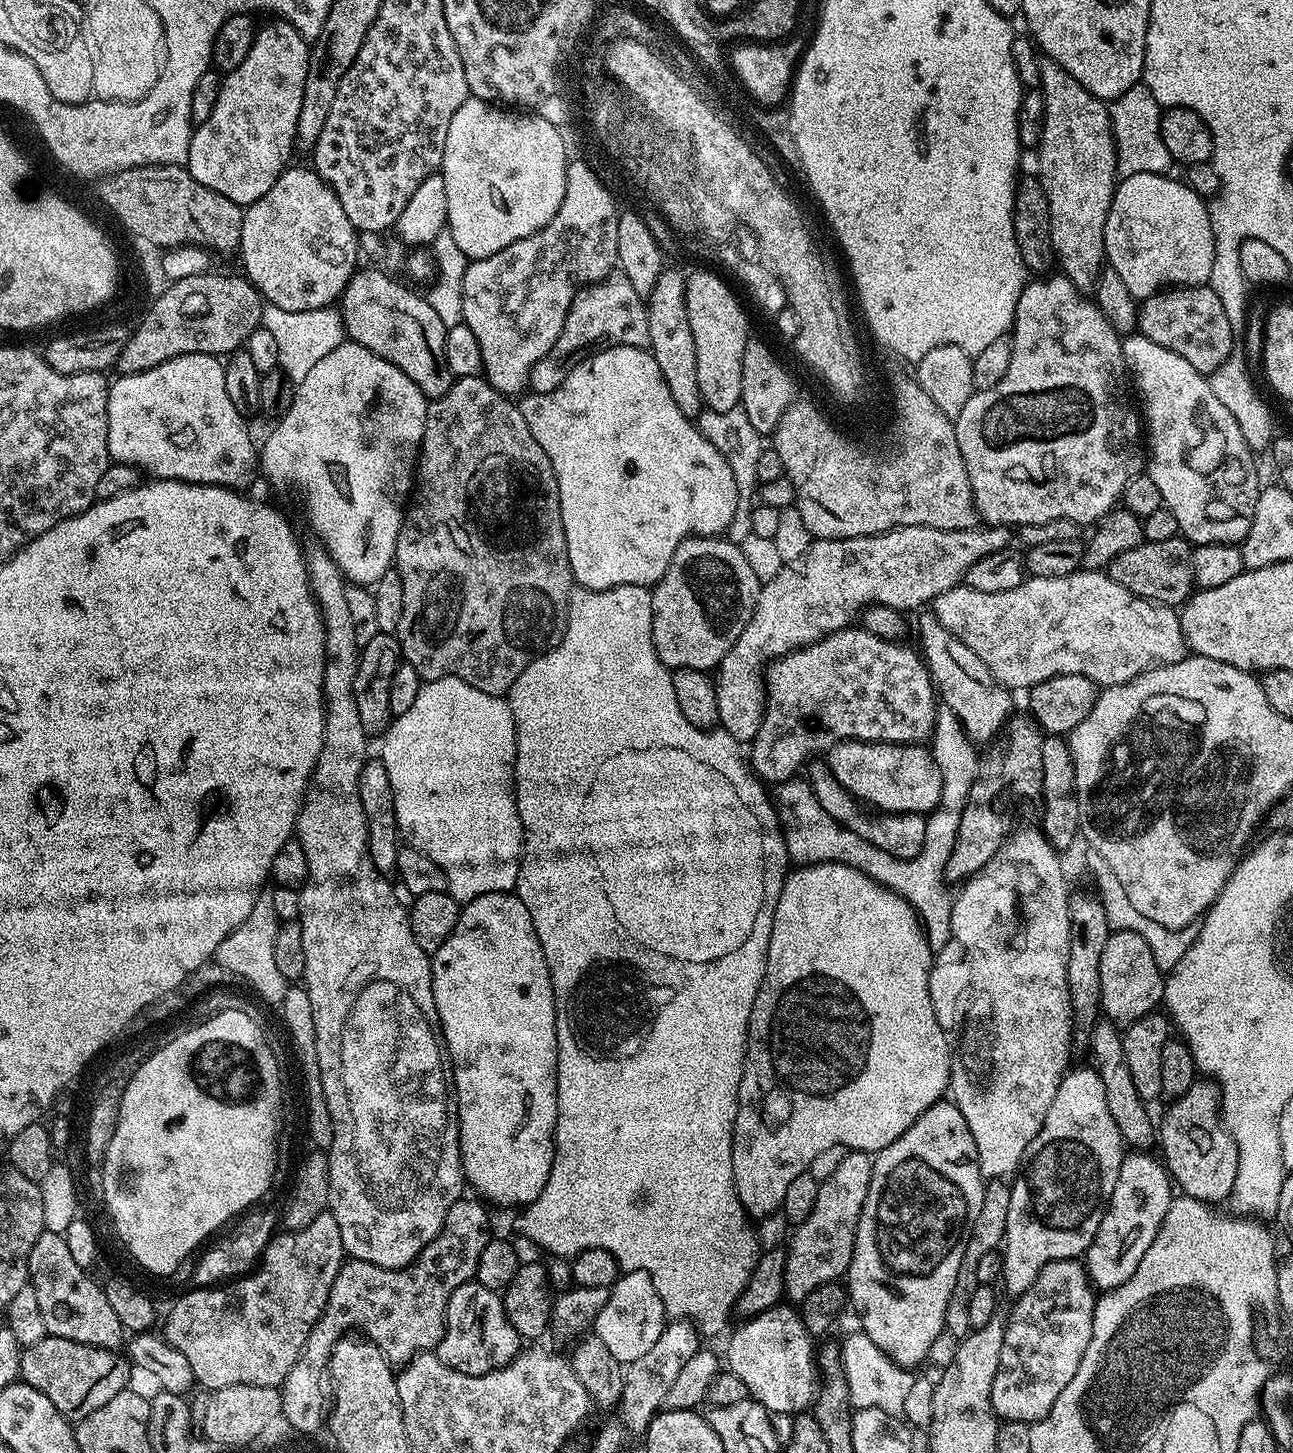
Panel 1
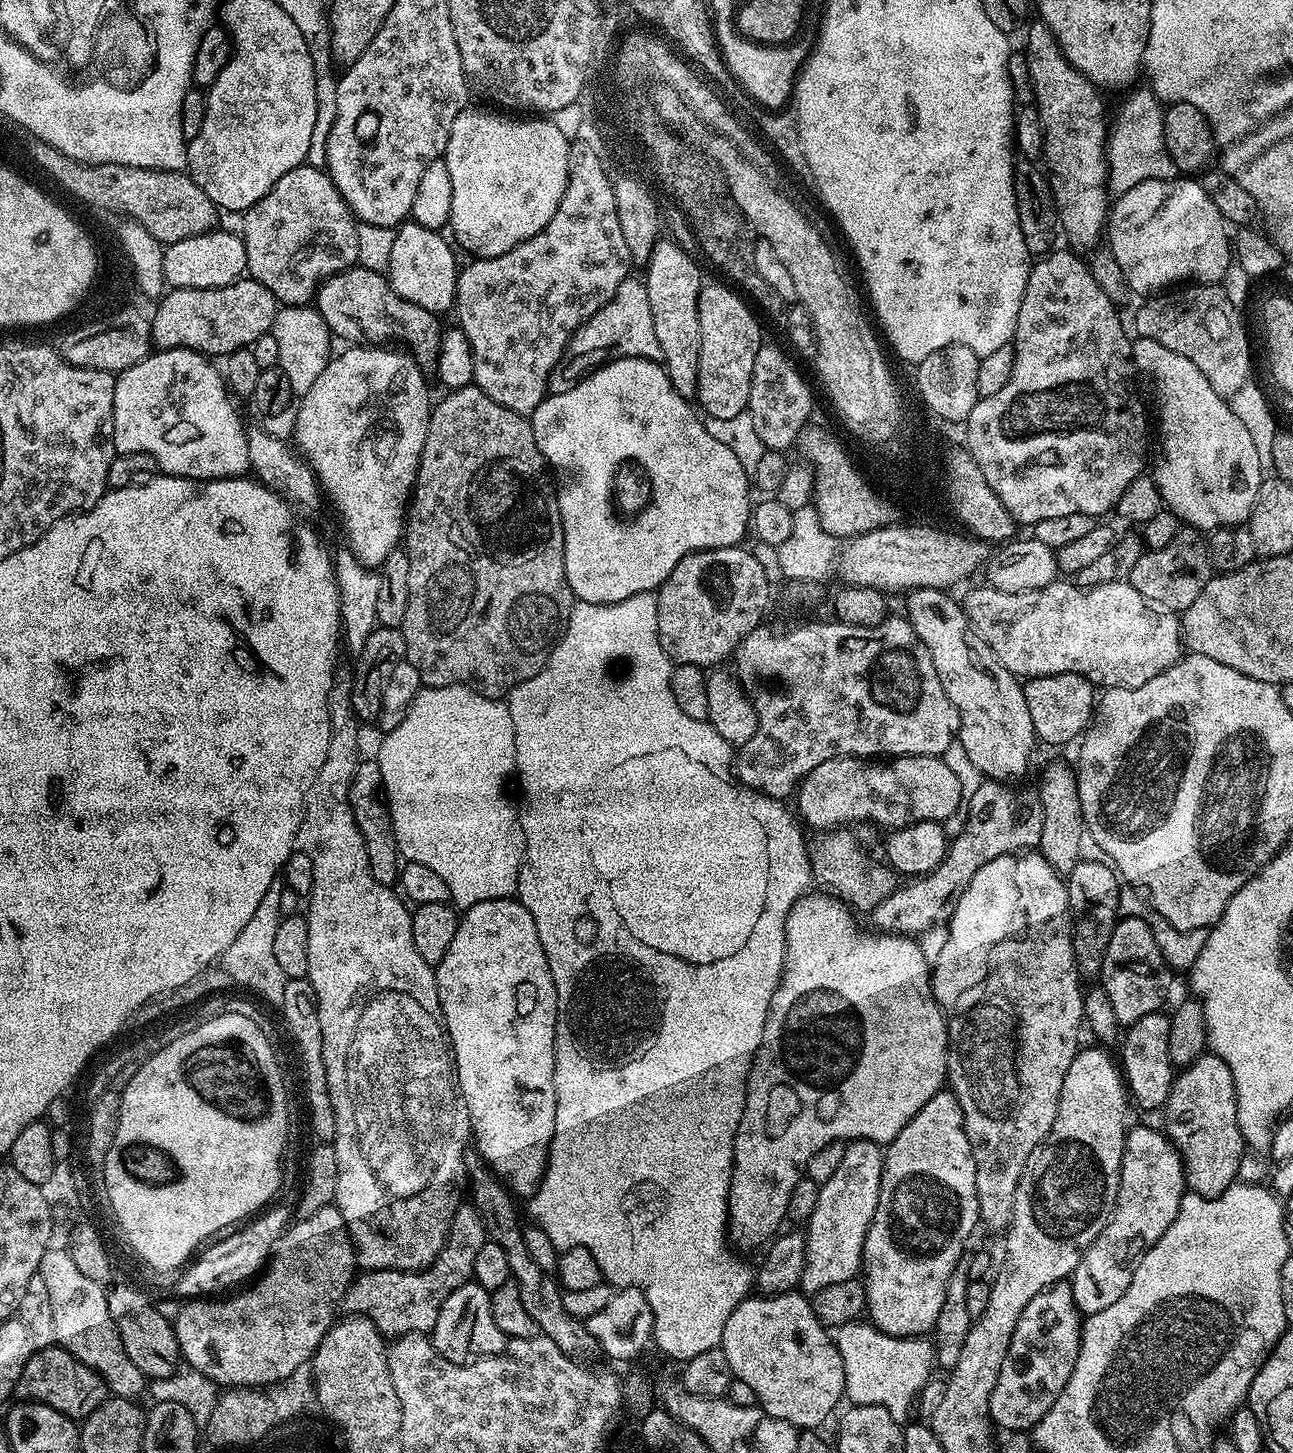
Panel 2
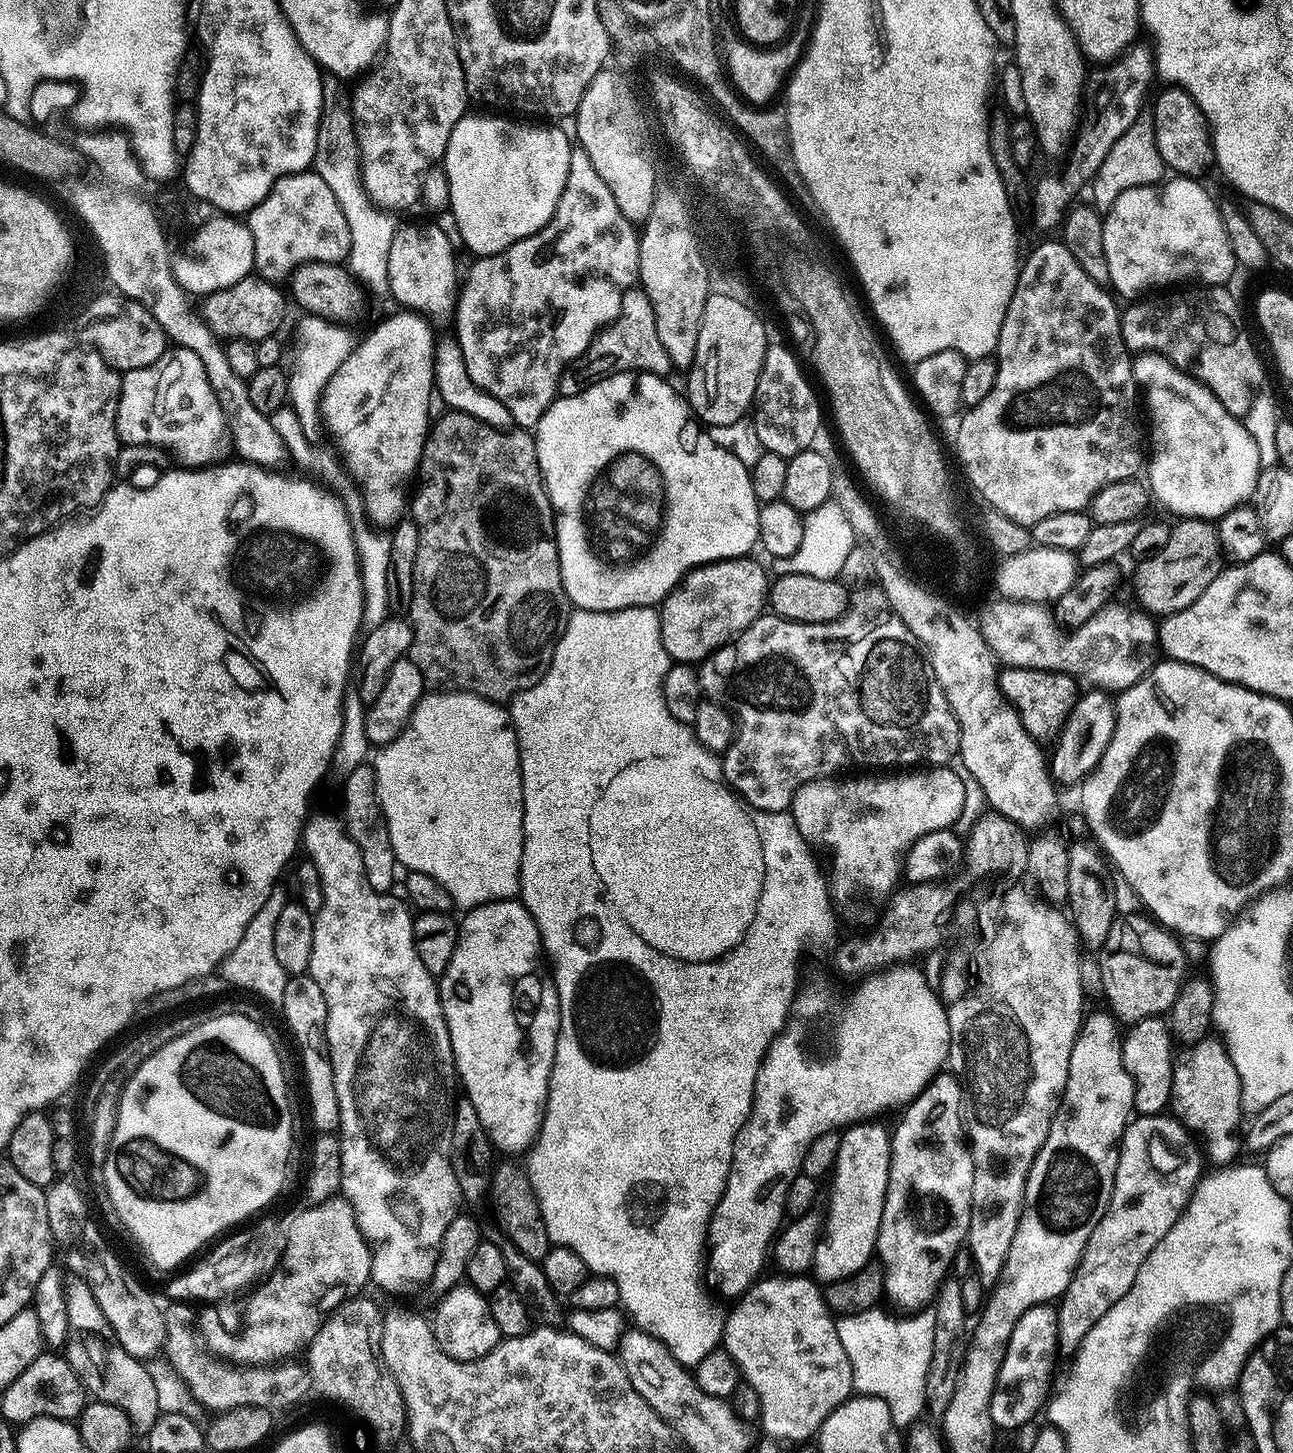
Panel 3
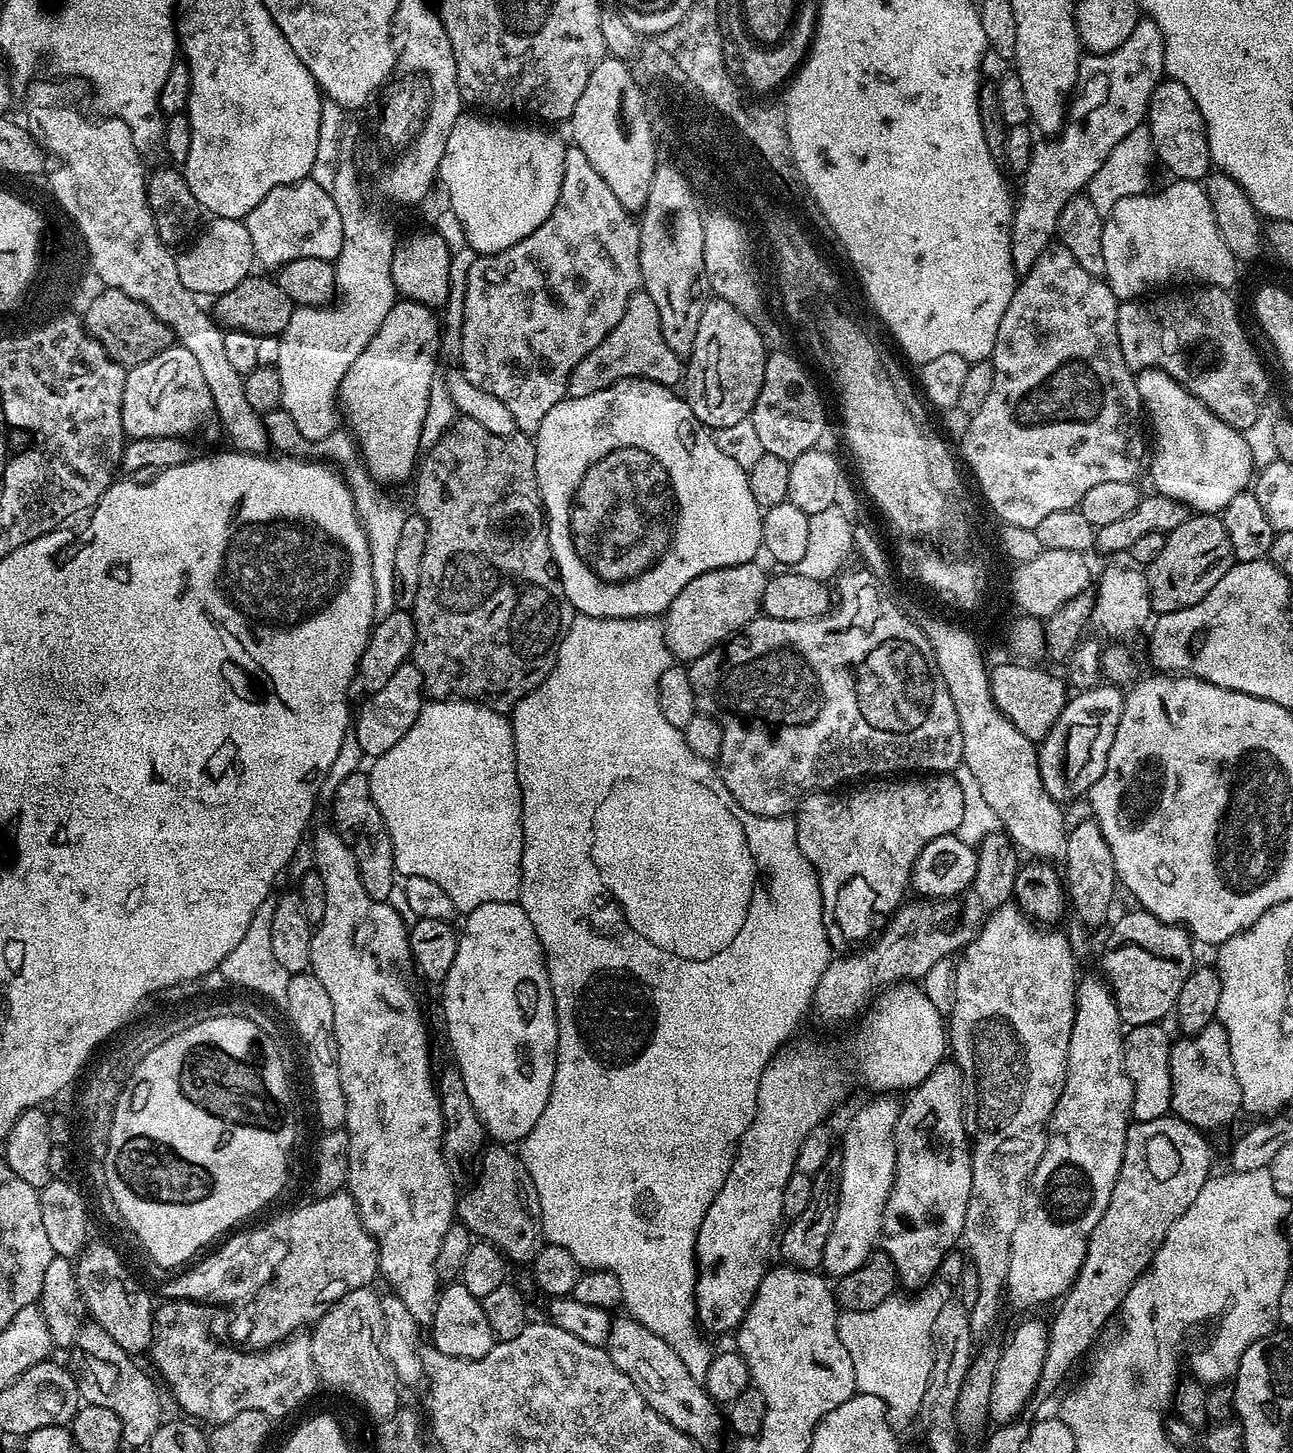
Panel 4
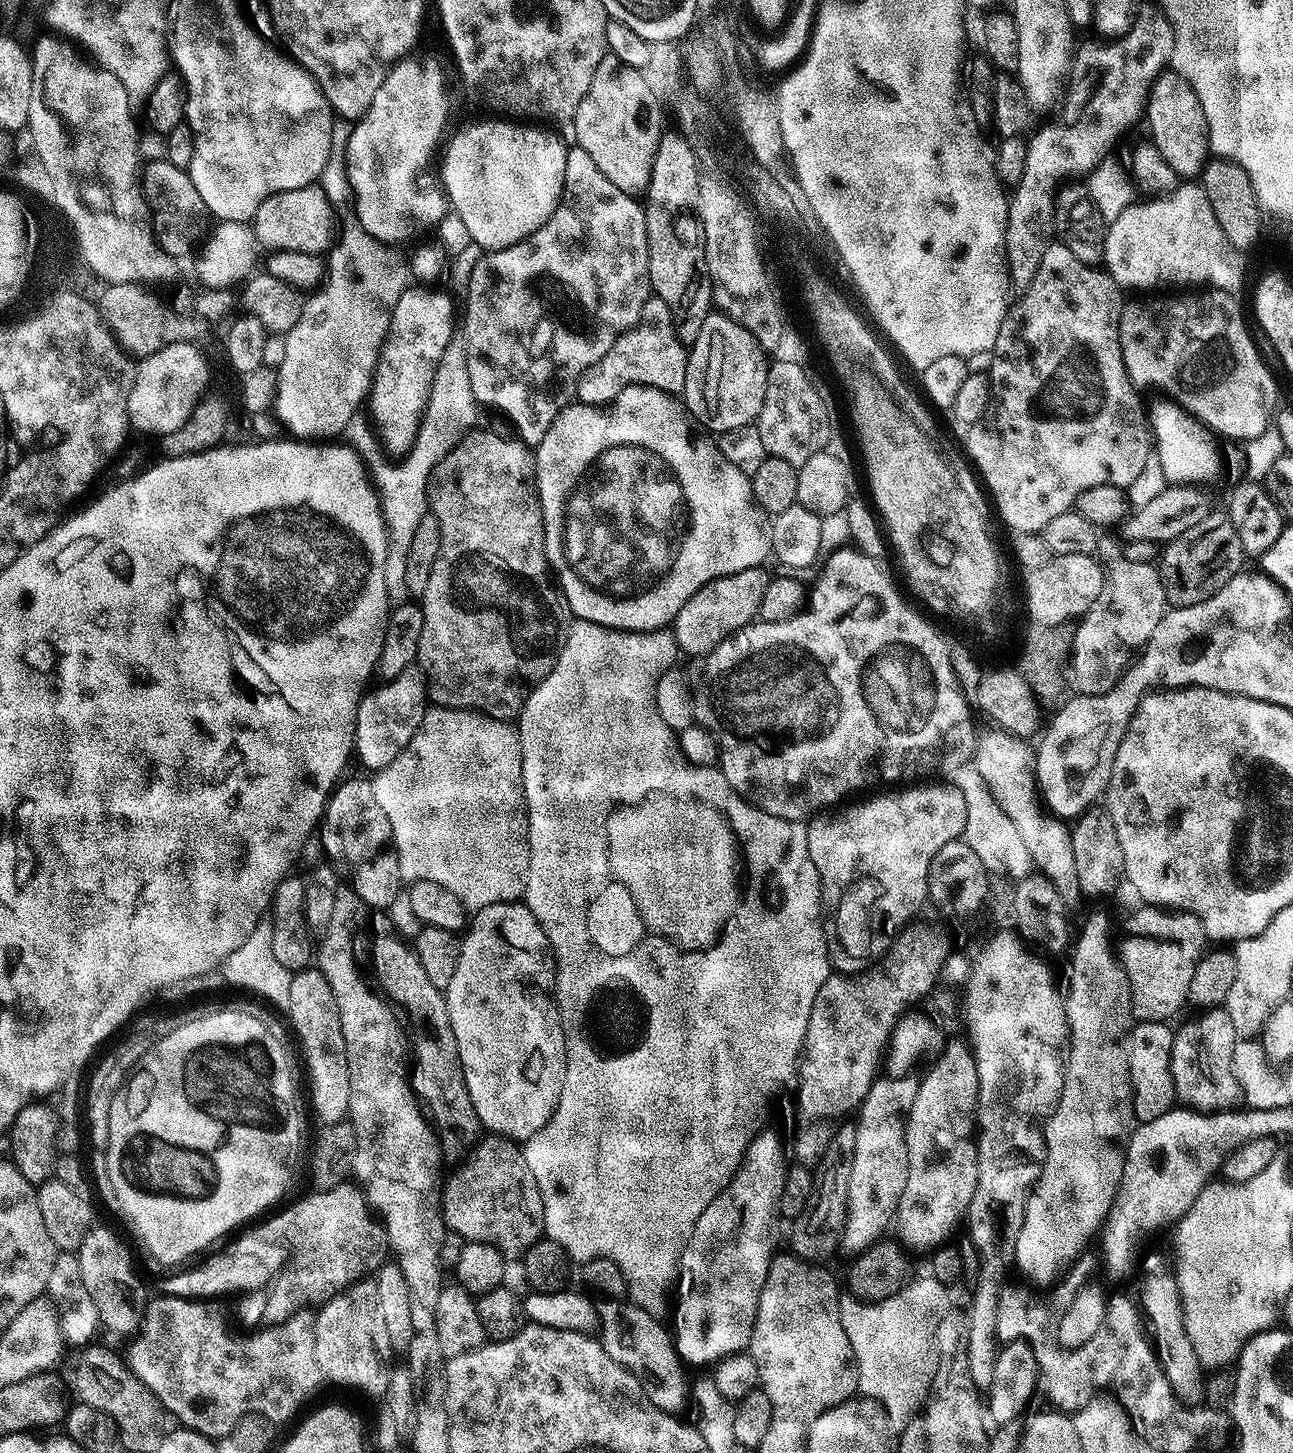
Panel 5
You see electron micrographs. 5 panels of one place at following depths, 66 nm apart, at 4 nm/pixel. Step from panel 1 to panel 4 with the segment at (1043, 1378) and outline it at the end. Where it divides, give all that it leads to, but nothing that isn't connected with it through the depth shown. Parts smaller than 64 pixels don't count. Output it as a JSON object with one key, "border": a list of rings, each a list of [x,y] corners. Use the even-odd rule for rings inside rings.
{"border":[[[1028,1320],[1025,1324],[1020,1324],[1012,1332],[1012,1337],[1008,1340],[1008,1345],[1004,1348],[1004,1353],[999,1353],[996,1361],[996,1373],[994,1374],[994,1386],[990,1390],[990,1406],[988,1415],[997,1425],[1009,1424],[1014,1420],[1021,1419],[1025,1415],[1024,1407],[1032,1400],[1032,1395],[1037,1395],[1040,1387],[1040,1375],[1044,1366],[1044,1360],[1048,1357],[1048,1333],[1049,1329],[1044,1328],[1036,1320]]]}

